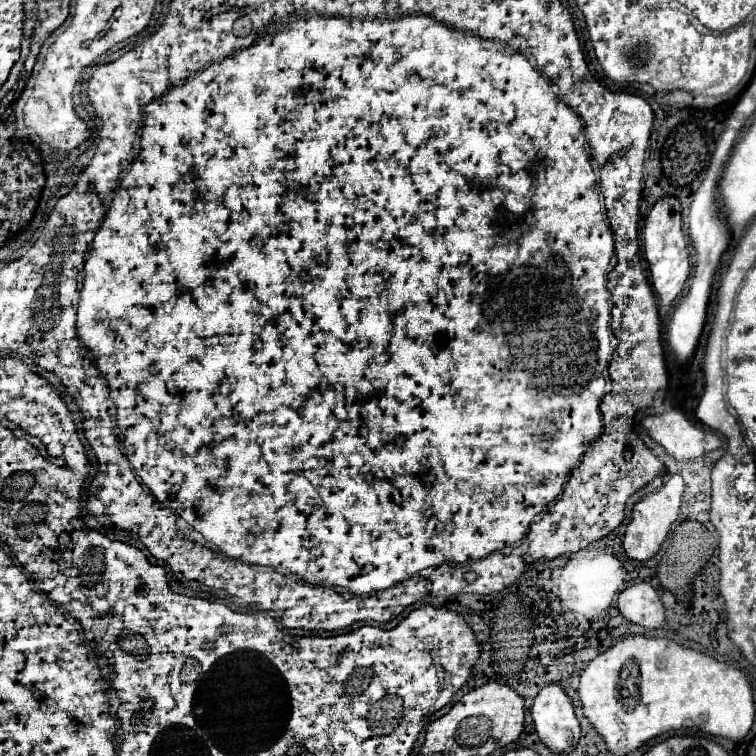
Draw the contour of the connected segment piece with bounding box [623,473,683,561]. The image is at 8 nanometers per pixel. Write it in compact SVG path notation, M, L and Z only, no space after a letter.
M669 475L669 479L651 495L645 495L641 501L635 503L631 521L627 523L627 531L623 537L623 549L631 559L647 561L659 551L659 545L667 537L671 525L675 523L681 507L681 495L683 495L683 479L681 475Z

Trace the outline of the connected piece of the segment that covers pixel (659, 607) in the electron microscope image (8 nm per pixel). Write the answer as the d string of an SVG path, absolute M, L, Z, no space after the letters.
M635 583L619 593L617 607L621 615L637 625L647 629L659 629L665 621L663 603L657 597L657 591L649 583Z

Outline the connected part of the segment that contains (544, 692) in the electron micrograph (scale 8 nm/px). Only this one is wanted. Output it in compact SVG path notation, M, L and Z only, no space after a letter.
M559 683L545 685L533 699L533 725L541 741L555 753L571 751L579 739L579 721L567 691Z

